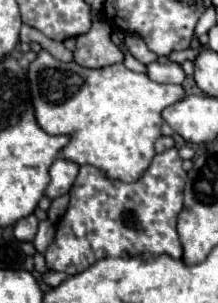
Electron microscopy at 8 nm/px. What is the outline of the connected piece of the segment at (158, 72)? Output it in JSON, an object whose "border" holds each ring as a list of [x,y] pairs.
{"border":[[[148,64],[146,70],[148,78],[154,82],[162,82],[162,84],[182,84],[182,80],[186,78],[180,64]]]}

